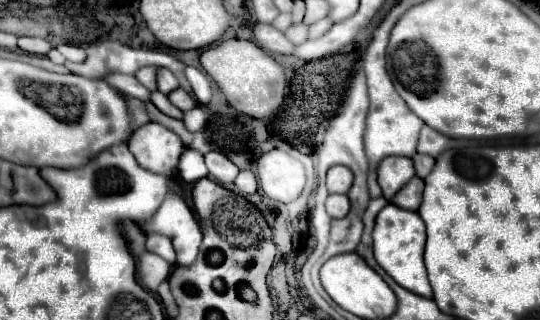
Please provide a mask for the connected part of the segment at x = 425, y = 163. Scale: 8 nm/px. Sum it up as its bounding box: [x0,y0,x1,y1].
[412,154,434,178]

